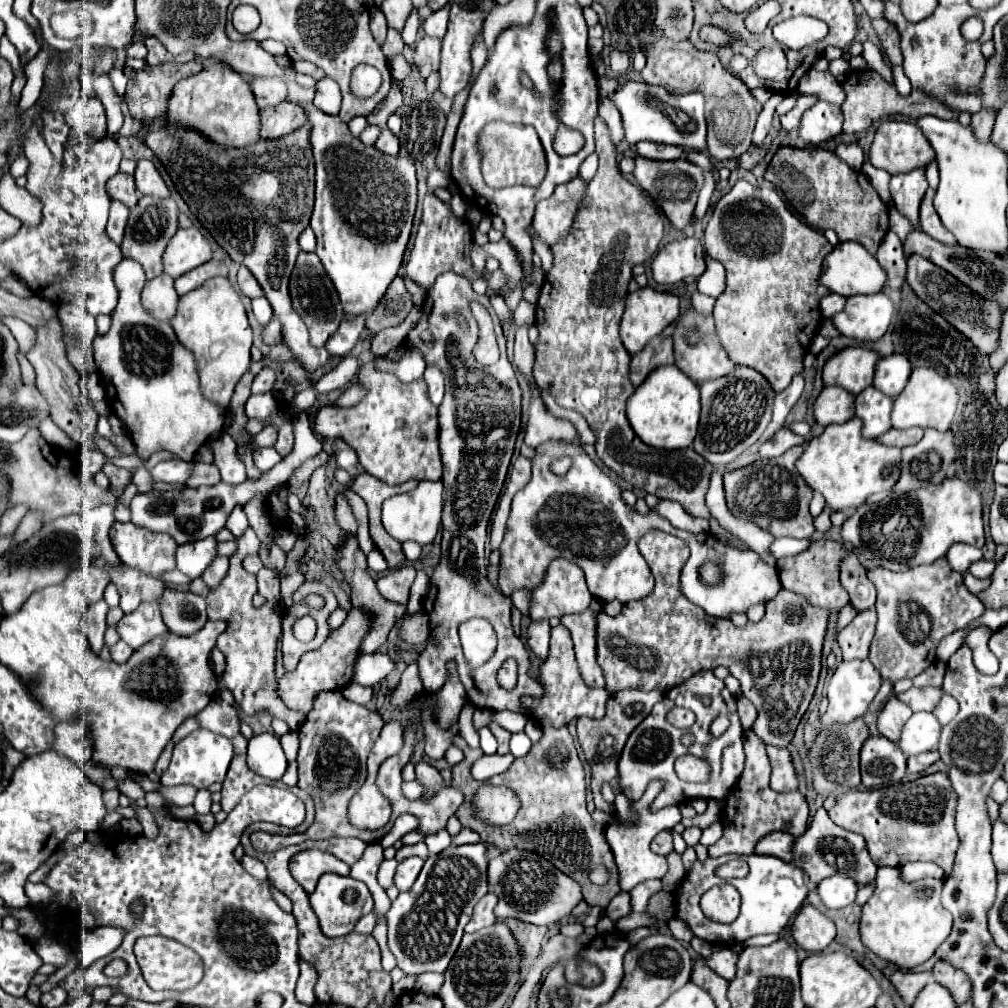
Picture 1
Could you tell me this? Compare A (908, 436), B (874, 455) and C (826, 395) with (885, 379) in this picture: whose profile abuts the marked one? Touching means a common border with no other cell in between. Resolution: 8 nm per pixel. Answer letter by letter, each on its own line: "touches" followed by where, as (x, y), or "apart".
A: apart
B: apart
C: apart

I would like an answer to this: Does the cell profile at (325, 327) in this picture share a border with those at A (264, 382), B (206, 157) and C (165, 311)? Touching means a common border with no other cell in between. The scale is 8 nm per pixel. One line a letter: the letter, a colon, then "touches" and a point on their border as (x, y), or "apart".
A: apart
B: touches (296, 311)
C: apart

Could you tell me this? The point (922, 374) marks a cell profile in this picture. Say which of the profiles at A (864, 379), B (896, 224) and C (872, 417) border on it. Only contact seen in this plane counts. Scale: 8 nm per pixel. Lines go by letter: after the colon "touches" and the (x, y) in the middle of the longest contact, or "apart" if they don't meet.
A: apart
B: apart
C: touches (890, 414)

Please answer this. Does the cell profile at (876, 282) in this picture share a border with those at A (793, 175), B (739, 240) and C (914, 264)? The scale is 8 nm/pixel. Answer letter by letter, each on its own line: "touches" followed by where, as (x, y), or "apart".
A: touches (861, 245)
B: touches (821, 272)
C: apart

